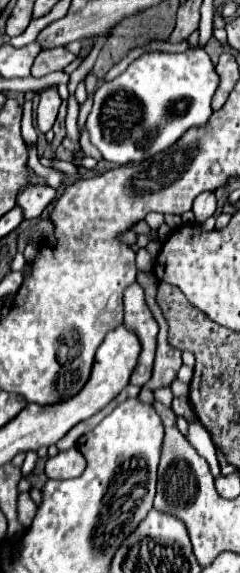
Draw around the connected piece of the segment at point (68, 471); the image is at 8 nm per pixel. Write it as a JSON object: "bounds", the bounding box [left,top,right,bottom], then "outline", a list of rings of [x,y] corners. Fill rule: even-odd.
{"bounds":[45,447,85,479],"outline":[[[73,447],[69,451],[57,453],[57,457],[49,457],[45,465],[45,473],[49,479],[73,479],[85,471],[85,457]]]}

